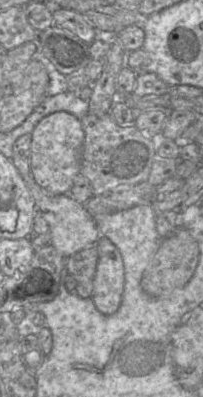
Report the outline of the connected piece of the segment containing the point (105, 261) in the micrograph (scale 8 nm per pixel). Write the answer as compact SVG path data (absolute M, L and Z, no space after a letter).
M106 237L96 242L99 259L93 279L92 301L104 315L114 314L120 307L124 291L124 265L117 247Z

